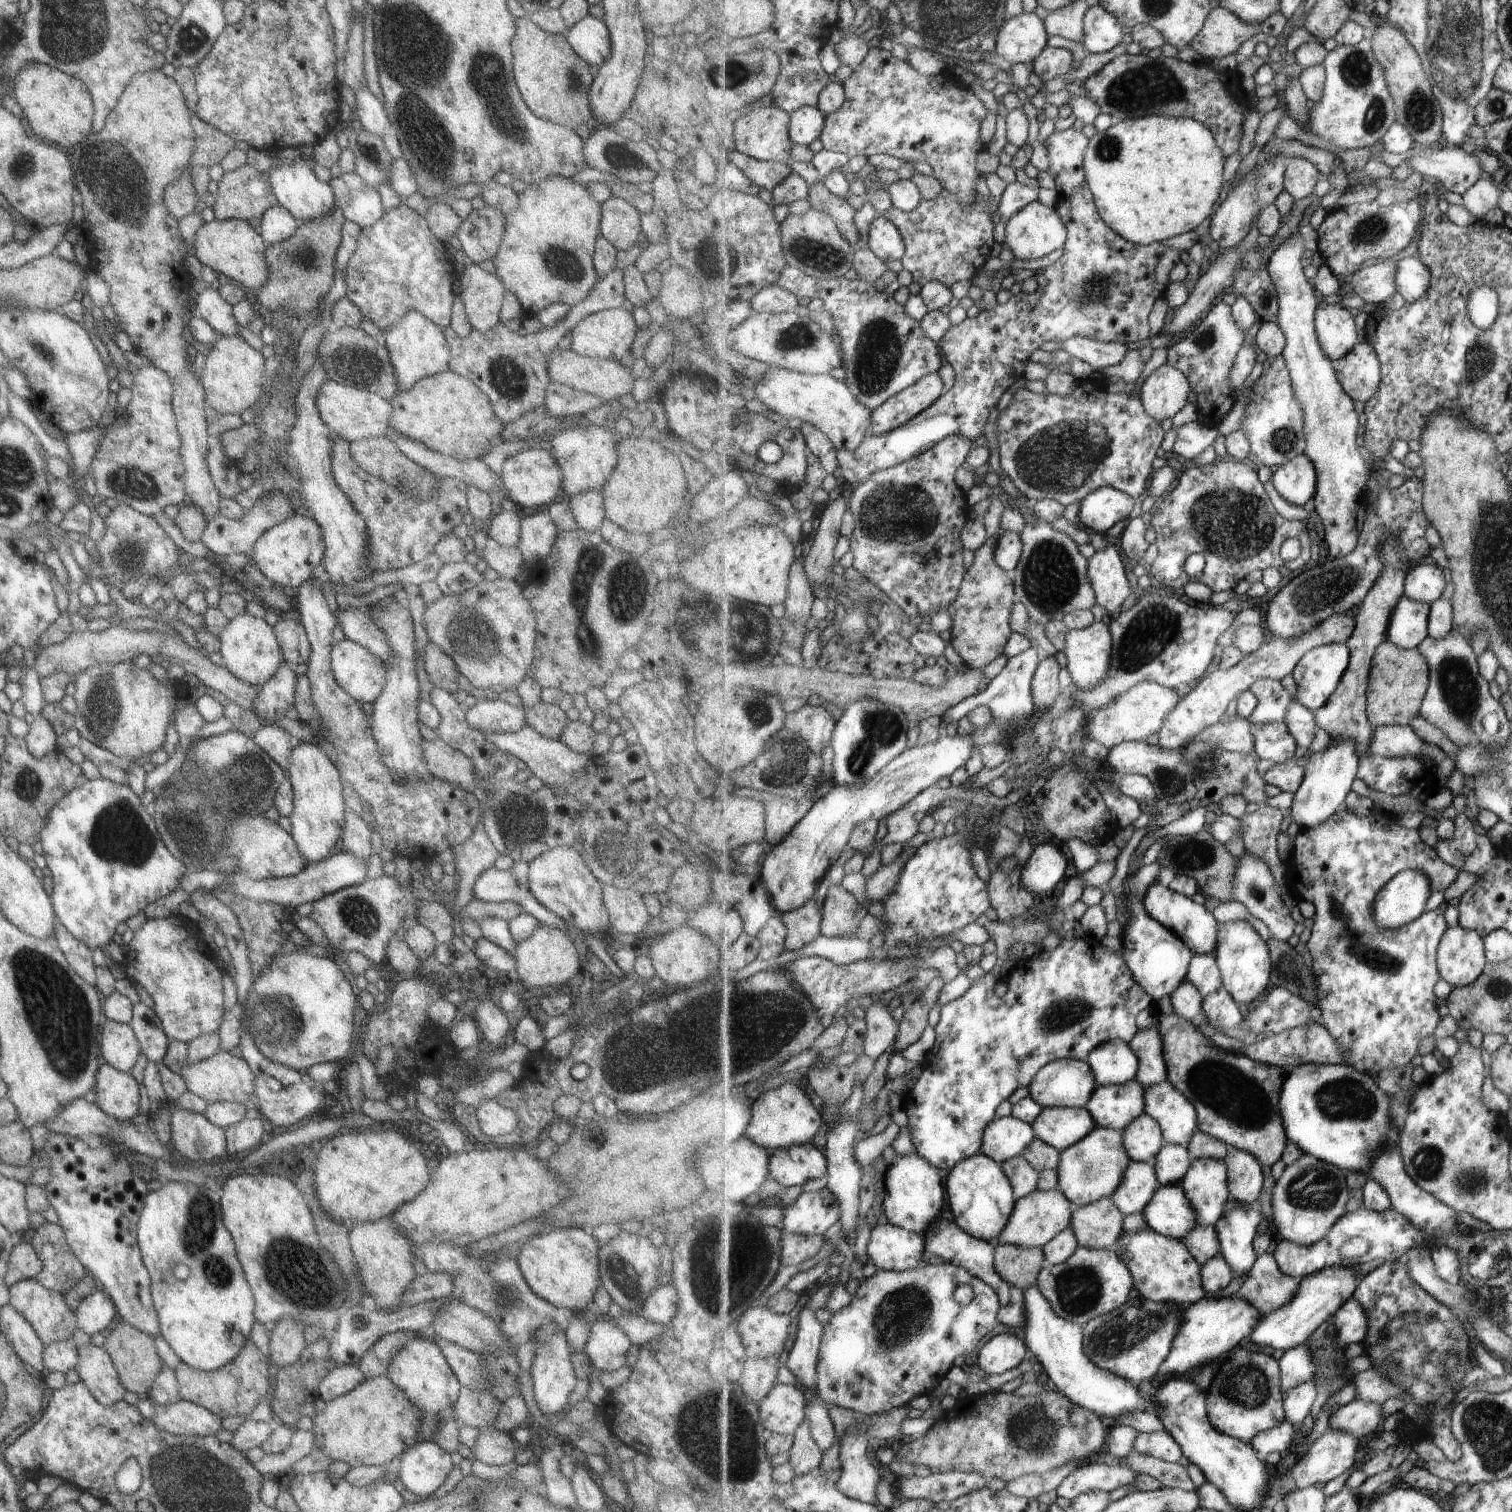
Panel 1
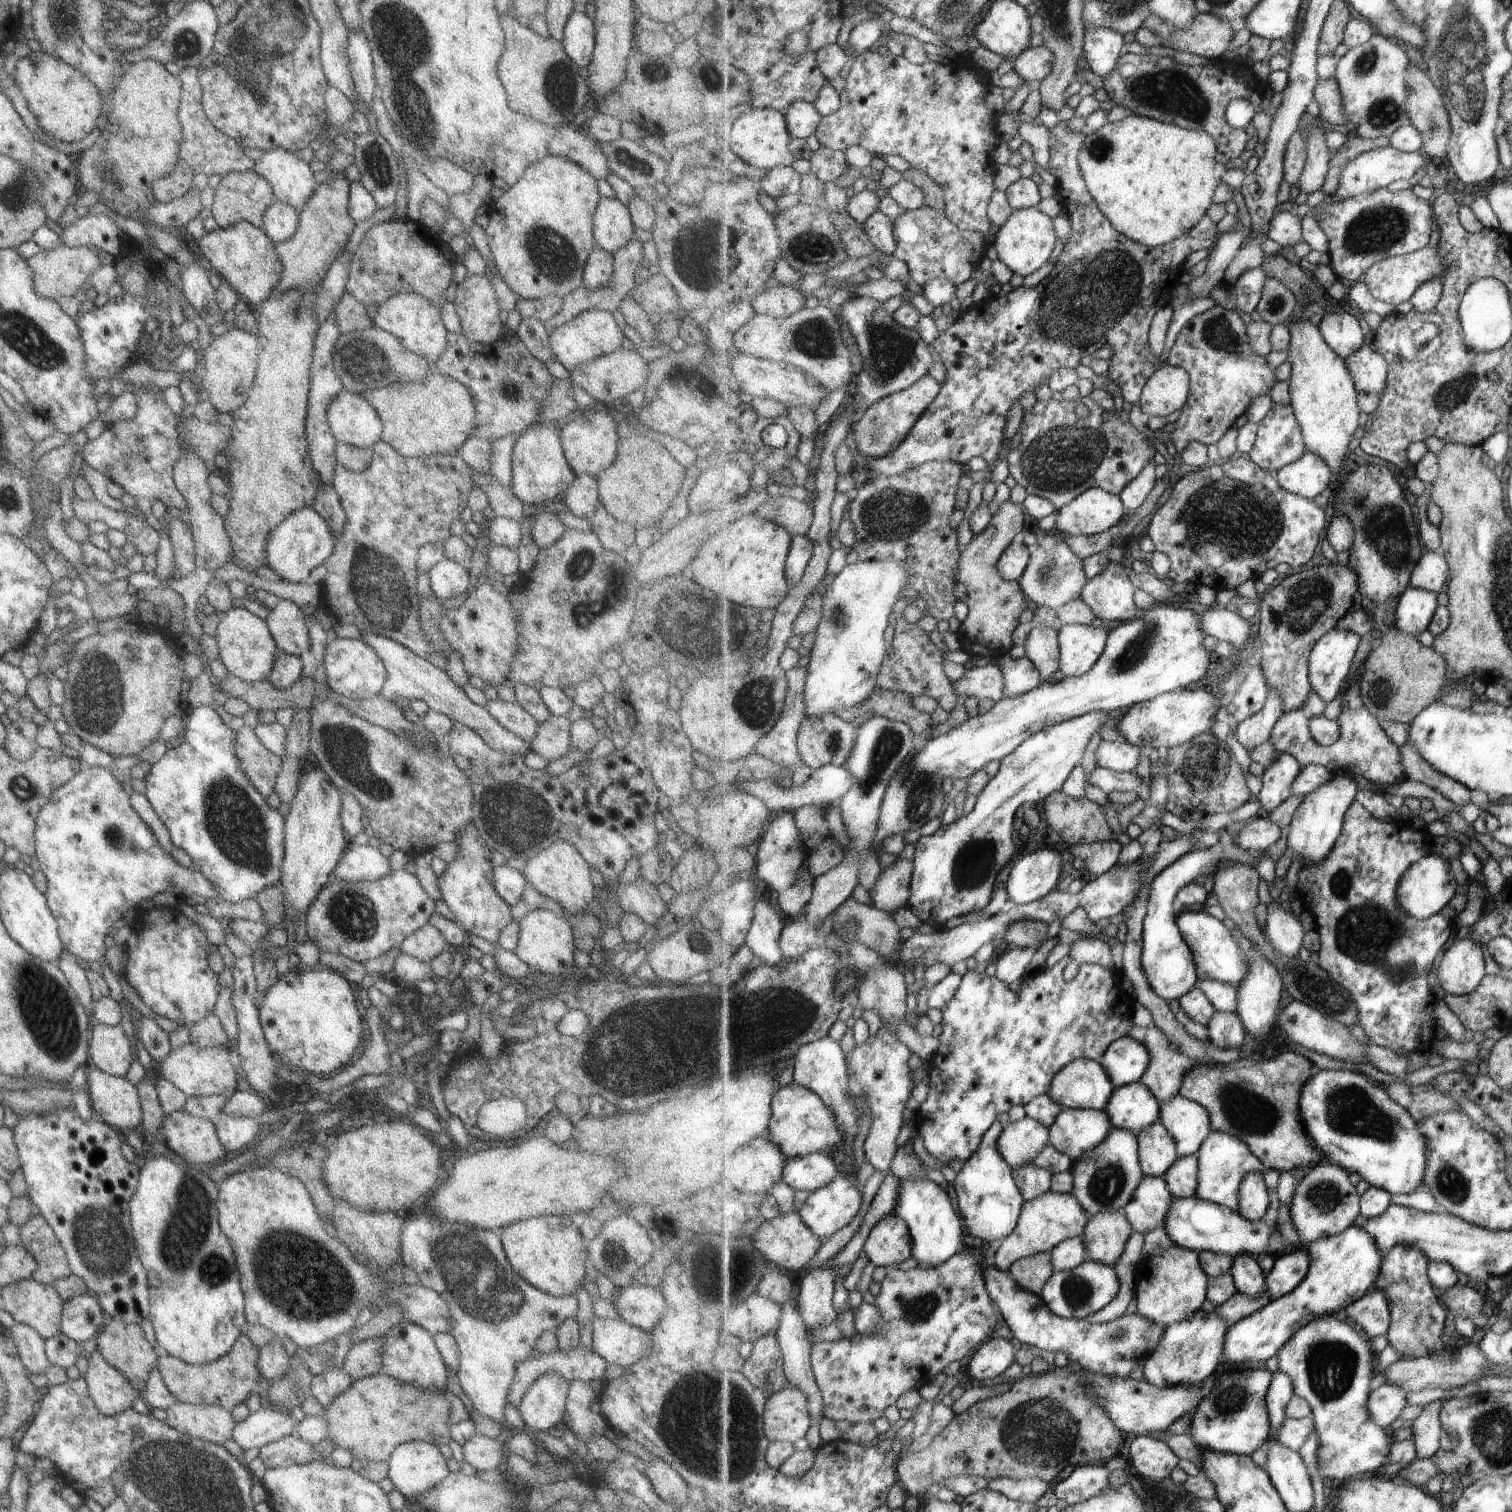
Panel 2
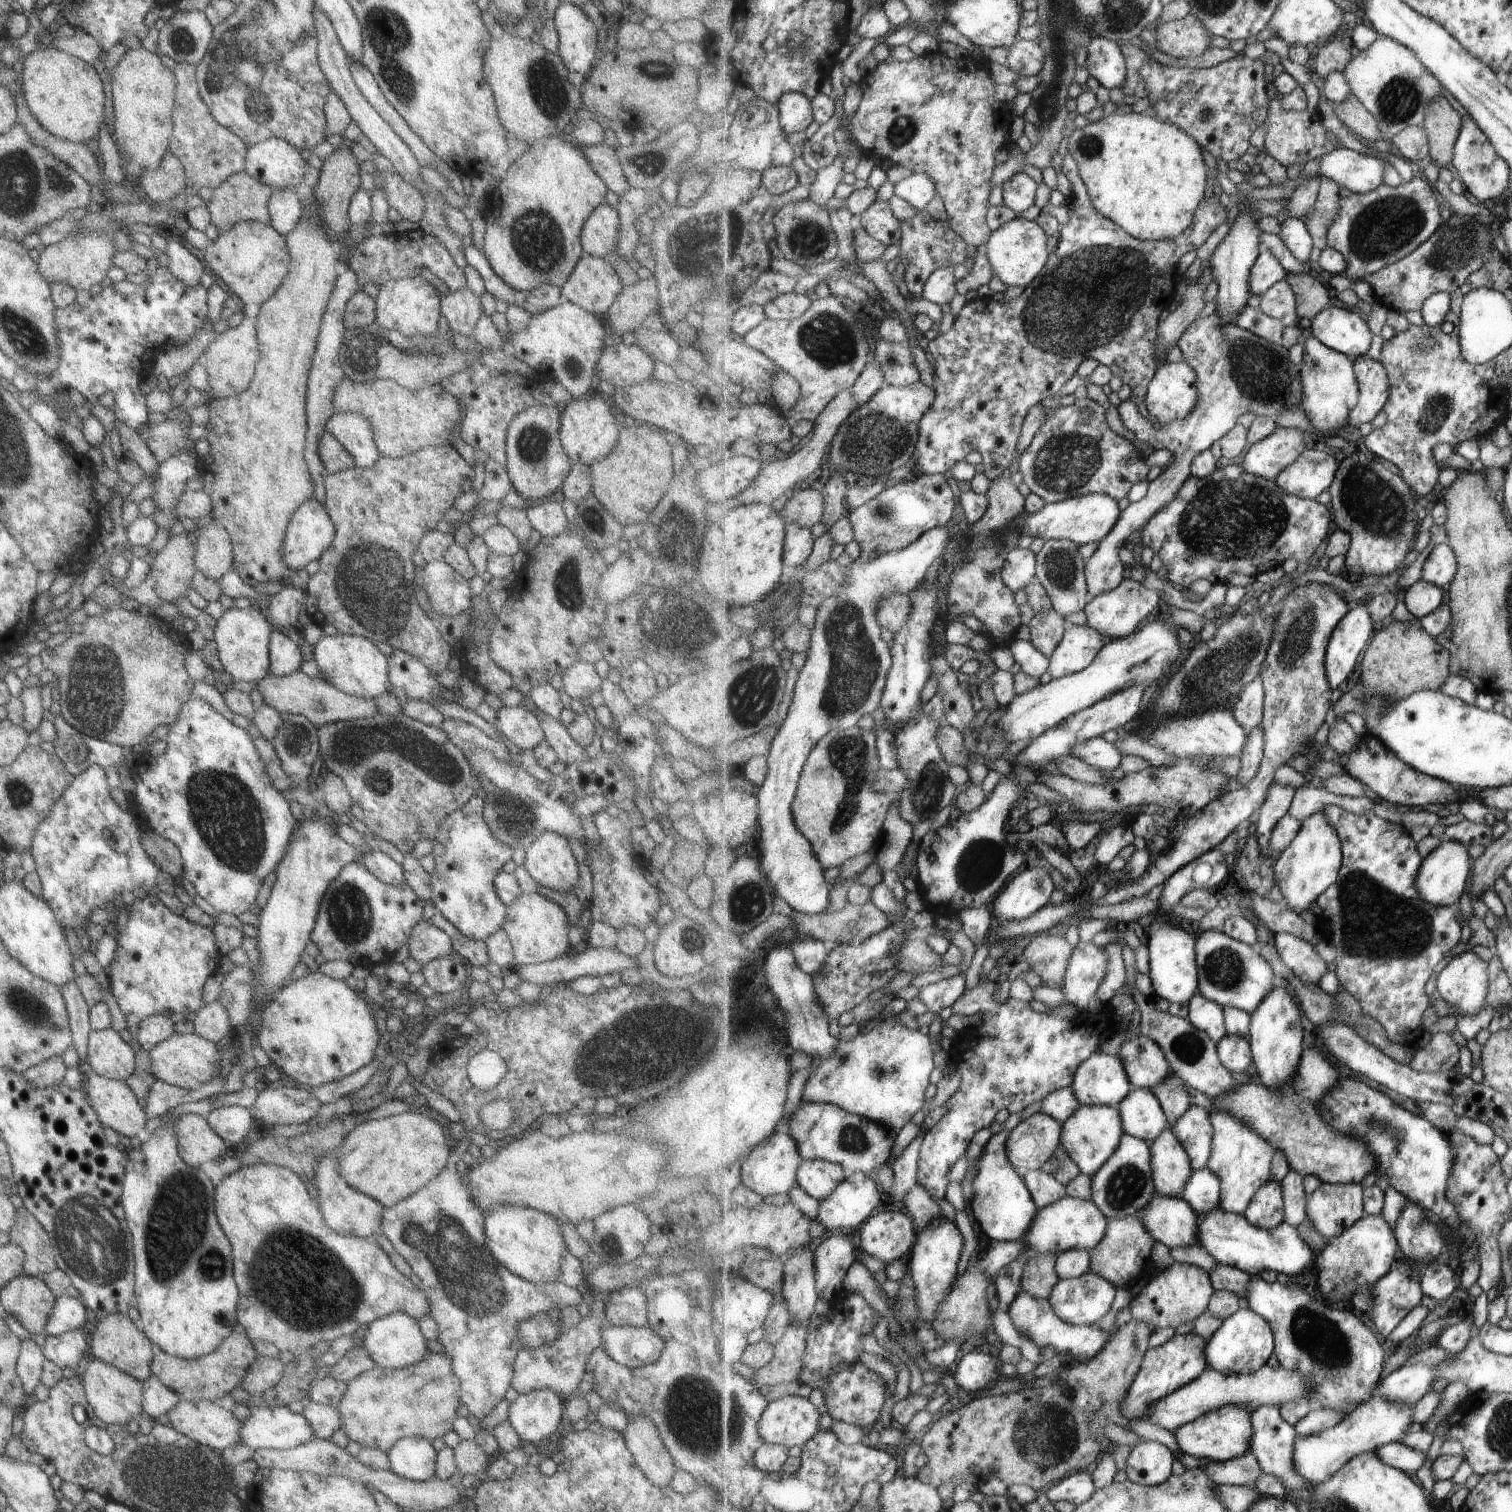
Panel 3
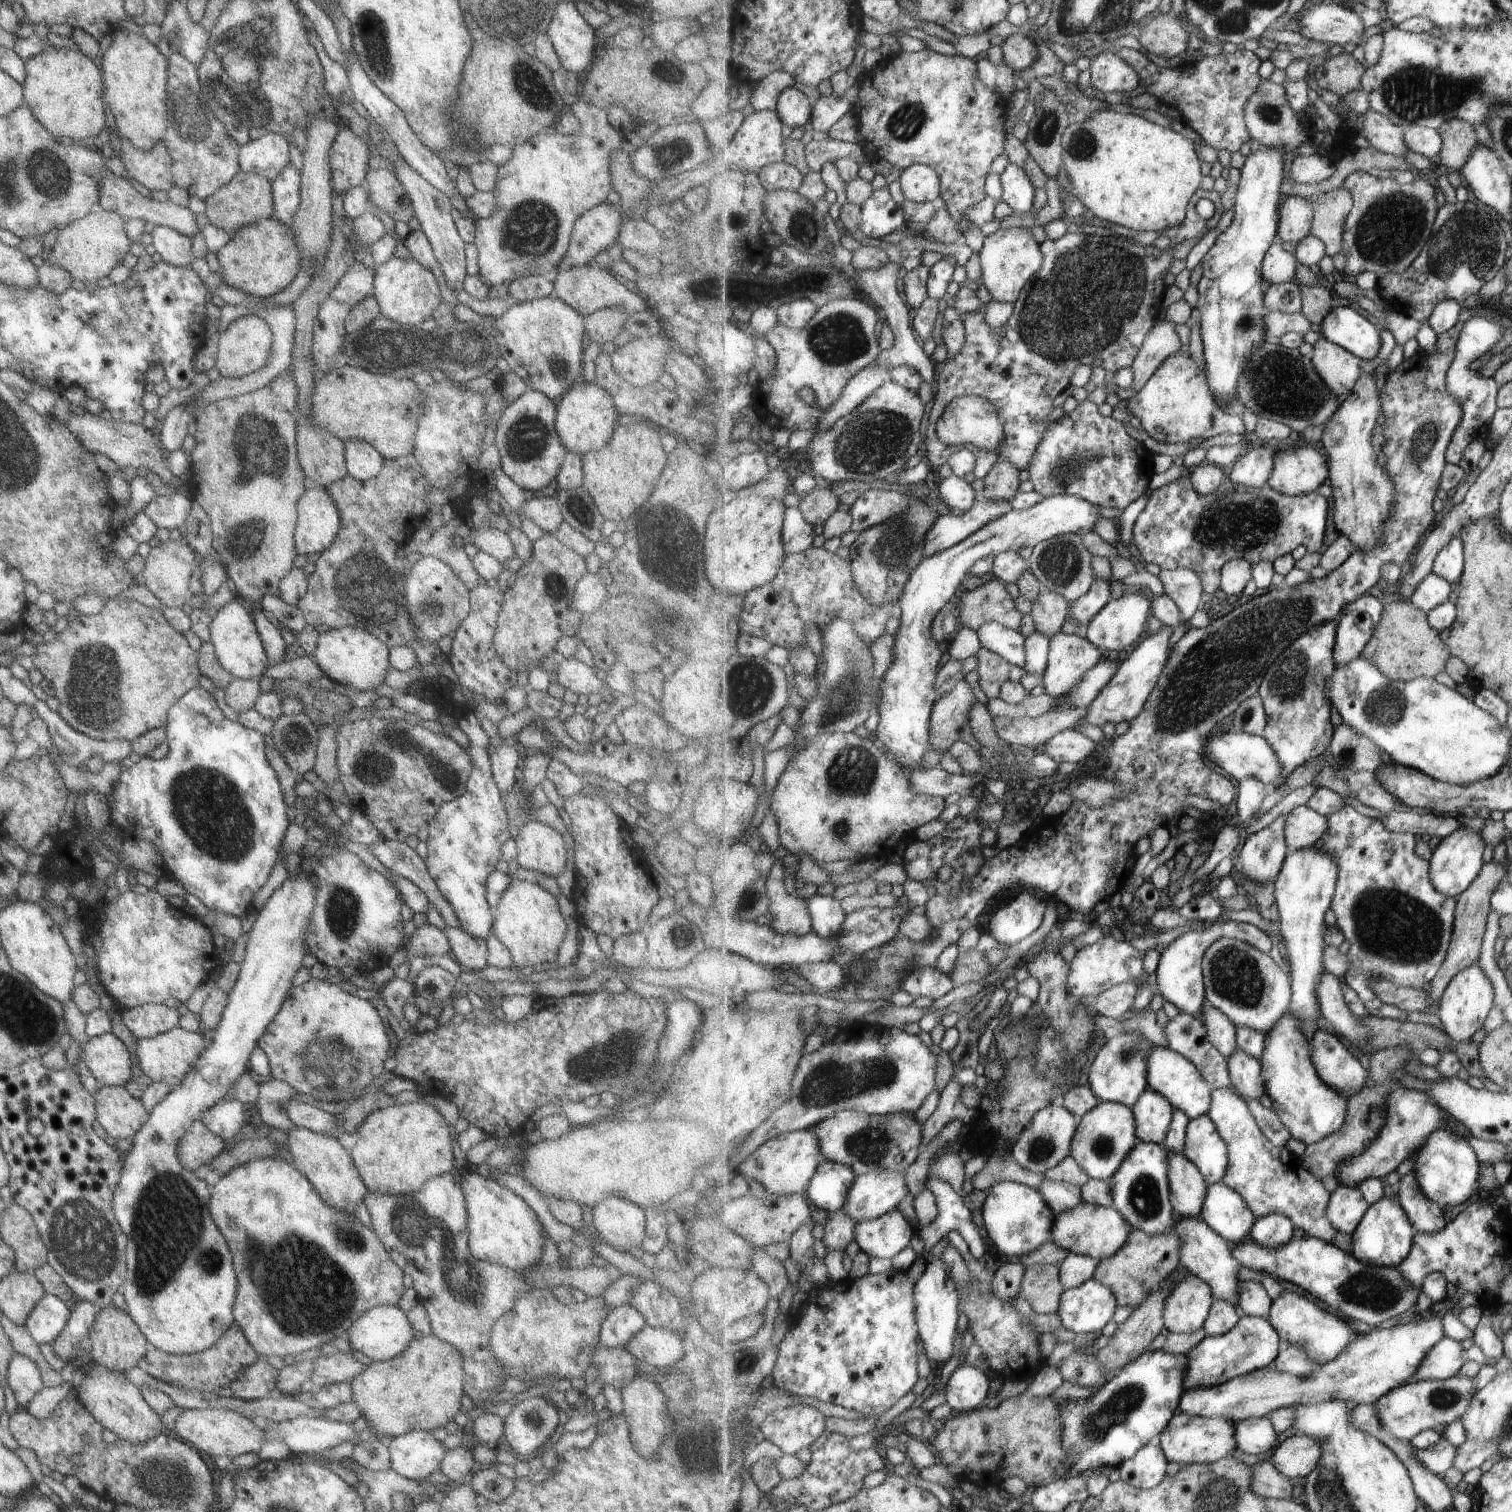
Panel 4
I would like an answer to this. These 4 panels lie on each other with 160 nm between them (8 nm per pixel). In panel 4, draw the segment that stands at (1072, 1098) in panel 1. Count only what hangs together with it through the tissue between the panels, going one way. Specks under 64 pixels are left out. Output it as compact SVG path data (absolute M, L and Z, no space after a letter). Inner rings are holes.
M1137 1031L1110 1034L1090 1065L1087 1085L1093 1089L1101 1101L1123 1103L1133 1108L1140 1096L1149 1090L1148 1058L1152 1046L1151 1042Z

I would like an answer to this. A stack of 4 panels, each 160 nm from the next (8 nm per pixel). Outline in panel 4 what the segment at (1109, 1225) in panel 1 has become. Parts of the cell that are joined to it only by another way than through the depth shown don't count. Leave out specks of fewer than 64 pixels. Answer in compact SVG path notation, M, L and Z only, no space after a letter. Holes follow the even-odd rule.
M1135 1229L1128 1243L1116 1255L1099 1262L1094 1278L1113 1289L1119 1305L1137 1308L1171 1272L1181 1266L1181 1245L1181 1239L1175 1233L1151 1234Z

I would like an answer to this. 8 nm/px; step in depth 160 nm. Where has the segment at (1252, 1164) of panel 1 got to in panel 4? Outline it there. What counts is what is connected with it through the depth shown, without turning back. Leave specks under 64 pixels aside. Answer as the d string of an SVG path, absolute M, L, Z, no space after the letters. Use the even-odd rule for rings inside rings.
M1271 1213L1255 1219L1252 1238L1263 1246L1276 1249L1287 1246L1293 1240L1295 1227L1295 1223L1286 1214Z

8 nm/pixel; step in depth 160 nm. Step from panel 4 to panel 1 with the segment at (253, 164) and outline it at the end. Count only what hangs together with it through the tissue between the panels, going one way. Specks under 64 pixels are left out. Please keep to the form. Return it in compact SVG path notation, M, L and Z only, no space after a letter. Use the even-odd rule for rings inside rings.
M305 157L294 159L289 164L272 165L266 173L271 192L278 205L290 212L298 225L317 217L324 217L334 207L331 187L317 180L313 175L311 164Z

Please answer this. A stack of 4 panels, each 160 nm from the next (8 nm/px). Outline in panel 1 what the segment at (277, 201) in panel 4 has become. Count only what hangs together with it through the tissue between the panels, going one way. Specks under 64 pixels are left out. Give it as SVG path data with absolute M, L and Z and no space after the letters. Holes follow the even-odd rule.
M277 204L263 211L258 224L258 233L266 247L289 238L297 227L293 215Z

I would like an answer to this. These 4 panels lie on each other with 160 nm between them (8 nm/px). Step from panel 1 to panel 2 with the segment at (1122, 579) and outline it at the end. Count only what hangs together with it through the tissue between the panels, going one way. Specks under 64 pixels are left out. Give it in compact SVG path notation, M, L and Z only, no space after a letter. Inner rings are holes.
M1111 561L1104 573L1088 579L1082 590L1082 599L1098 616L1098 622L1107 620L1107 622L1129 623L1130 620L1136 619L1141 612L1133 600L1135 588L1136 586L1131 582L1130 576L1125 572L1122 564Z

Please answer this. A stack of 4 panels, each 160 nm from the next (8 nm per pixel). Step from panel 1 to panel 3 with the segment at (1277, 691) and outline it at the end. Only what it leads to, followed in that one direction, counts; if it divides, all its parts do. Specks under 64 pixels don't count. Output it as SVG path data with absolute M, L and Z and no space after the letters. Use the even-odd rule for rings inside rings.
M1263 722L1253 730L1247 731L1249 742L1248 747L1244 748L1244 754L1241 756L1241 772L1235 778L1235 786L1244 787L1252 783L1255 778L1265 752L1265 735Z

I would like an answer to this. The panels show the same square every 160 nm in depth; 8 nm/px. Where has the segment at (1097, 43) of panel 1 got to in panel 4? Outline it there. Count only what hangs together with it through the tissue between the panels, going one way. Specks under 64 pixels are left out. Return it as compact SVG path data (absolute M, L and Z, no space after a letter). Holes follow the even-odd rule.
M1101 51L1092 56L1089 66L1091 84L1105 92L1121 92L1127 96L1140 86L1138 72L1128 62L1117 56L1116 51Z

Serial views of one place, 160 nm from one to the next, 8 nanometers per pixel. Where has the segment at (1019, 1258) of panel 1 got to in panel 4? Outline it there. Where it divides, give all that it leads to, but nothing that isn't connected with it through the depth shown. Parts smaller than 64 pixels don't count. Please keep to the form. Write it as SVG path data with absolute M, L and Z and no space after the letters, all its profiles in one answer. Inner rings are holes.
M1031 1265L1024 1272L1020 1294L1035 1312L1057 1314L1066 1289L1060 1279L1059 1265Z

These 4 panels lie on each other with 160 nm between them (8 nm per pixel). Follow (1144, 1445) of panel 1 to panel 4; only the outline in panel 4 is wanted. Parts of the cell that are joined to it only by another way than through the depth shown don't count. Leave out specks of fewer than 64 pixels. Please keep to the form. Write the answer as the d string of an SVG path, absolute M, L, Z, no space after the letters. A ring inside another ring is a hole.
M1151 1442L1120 1464L1120 1476L1137 1488L1152 1489L1167 1478L1169 1462L1161 1445Z

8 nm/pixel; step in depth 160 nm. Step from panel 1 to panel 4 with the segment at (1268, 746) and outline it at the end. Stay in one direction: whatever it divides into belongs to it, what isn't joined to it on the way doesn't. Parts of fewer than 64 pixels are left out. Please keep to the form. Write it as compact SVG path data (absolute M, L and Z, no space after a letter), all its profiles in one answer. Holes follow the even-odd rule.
M1286 816L1279 817L1264 829L1247 836L1236 859L1236 872L1241 872L1241 875L1263 884L1275 881L1289 853L1284 833L1285 827Z

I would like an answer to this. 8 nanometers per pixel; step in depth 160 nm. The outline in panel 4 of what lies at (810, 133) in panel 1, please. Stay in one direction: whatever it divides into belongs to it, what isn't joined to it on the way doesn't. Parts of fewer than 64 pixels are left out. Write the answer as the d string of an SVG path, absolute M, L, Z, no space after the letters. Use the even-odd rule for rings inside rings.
M796 85L780 93L775 109L790 130L811 123L812 103L805 90Z

